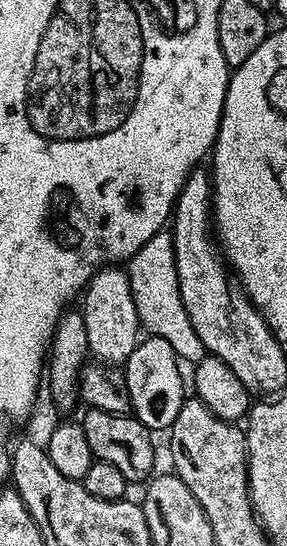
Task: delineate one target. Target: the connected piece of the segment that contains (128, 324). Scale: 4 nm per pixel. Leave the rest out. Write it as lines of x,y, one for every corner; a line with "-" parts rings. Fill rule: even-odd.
120,266
99,268
92,275
92,281
88,283
88,287
84,289
83,300
82,311
85,318
89,353
101,364
124,365
142,336
138,310
135,309
127,271

